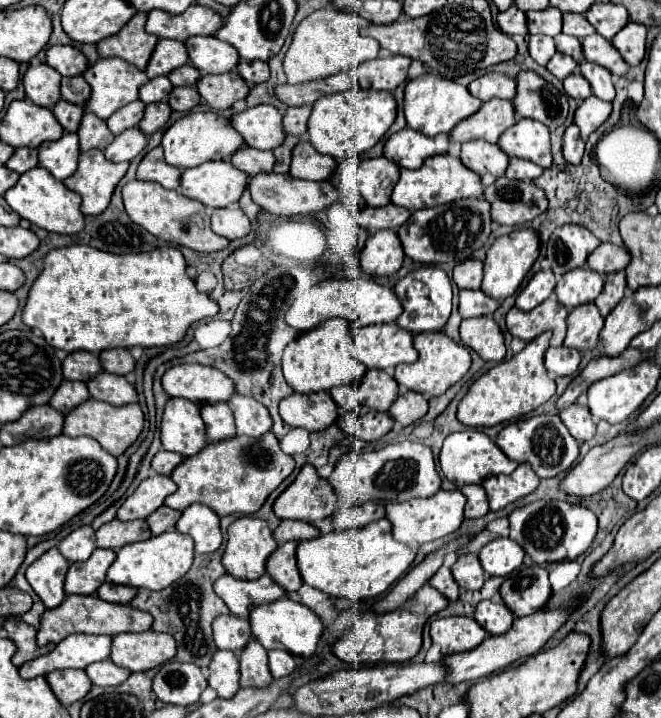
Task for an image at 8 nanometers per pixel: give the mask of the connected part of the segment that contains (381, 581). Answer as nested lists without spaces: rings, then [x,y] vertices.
[[[380,519],[360,529],[332,531],[318,539],[298,543],[298,569],[304,583],[328,593],[330,597],[351,601],[371,599],[388,591],[416,559],[414,549],[394,541],[390,525],[388,519]]]

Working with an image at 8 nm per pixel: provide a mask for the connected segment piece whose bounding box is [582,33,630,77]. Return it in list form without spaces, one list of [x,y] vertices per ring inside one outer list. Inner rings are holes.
[[[598,33],[582,39],[582,49],[584,49],[586,61],[606,67],[616,77],[626,75],[630,69],[630,65],[620,57],[620,53],[614,49],[614,45]]]

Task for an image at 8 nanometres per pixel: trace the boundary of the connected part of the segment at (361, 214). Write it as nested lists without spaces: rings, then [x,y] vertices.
[[[388,203],[384,207],[366,207],[362,211],[358,211],[356,215],[356,223],[364,229],[368,229],[370,233],[380,231],[380,229],[398,229],[400,225],[404,225],[410,219],[410,211],[404,207],[398,207],[394,203]]]

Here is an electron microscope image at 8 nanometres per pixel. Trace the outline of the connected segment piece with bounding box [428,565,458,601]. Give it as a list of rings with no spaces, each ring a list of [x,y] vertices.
[[[442,565],[428,581],[434,589],[438,589],[444,597],[448,597],[450,601],[456,601],[458,599],[458,585],[450,573],[450,569],[446,565]]]

